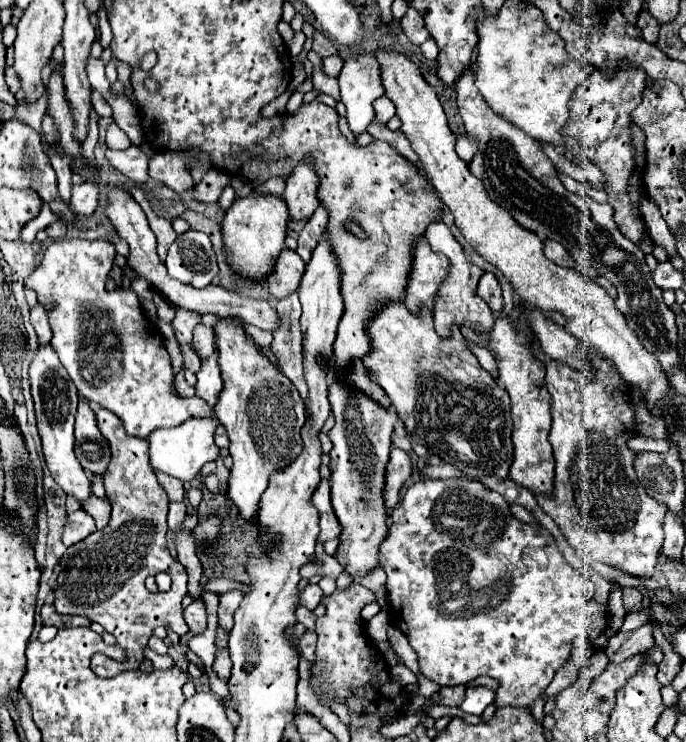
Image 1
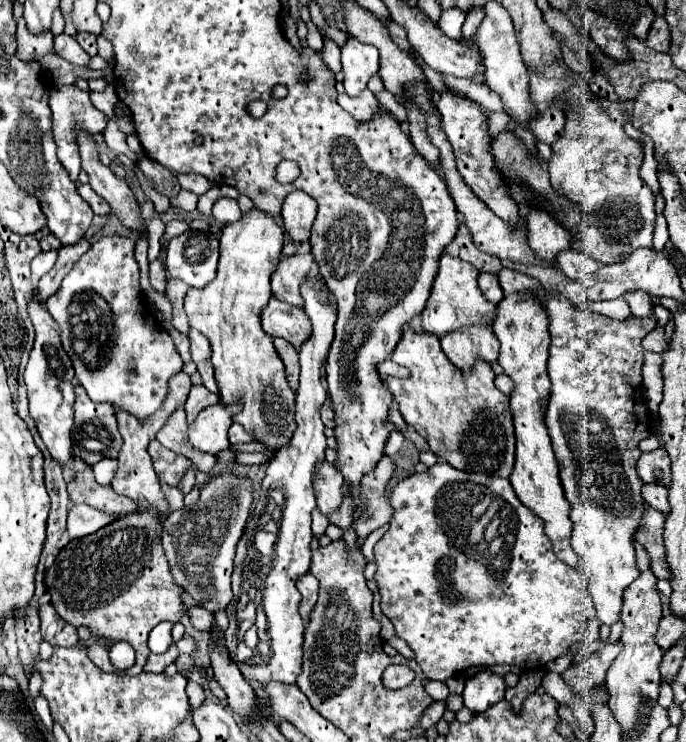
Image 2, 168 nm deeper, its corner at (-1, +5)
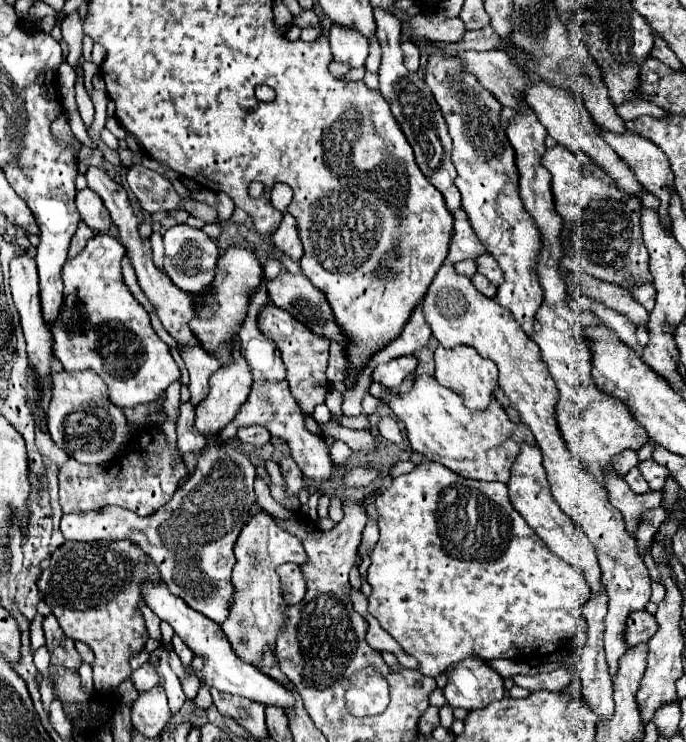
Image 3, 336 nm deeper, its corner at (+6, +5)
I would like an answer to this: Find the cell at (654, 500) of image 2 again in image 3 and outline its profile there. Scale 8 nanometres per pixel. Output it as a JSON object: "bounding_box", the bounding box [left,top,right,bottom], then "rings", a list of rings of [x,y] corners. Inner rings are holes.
{"bounding_box":[625,467,649,493],"rings":[[[633,467],[633,469],[625,475],[625,481],[627,481],[627,485],[631,487],[633,493],[647,493],[647,491],[649,491],[647,481],[643,479],[643,475],[641,475],[641,471],[639,471],[637,467]]]}

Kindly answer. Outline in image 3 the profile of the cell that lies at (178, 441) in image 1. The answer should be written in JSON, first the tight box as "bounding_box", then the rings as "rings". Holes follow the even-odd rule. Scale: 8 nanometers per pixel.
{"bounding_box":[195,341,251,435],"rings":[[[235,341],[233,345],[233,363],[229,365],[221,365],[209,379],[209,395],[197,405],[195,413],[197,413],[197,421],[195,421],[195,427],[201,435],[209,435],[213,431],[221,431],[239,411],[239,407],[247,401],[249,397],[249,391],[251,391],[251,371],[245,363],[245,359],[241,357],[239,353],[239,341]]]}

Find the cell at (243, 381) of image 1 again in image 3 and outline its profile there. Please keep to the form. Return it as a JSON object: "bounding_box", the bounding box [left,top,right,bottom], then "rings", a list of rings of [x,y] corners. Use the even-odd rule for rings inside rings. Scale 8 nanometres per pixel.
{"bounding_box":[191,247,263,363],"rings":[[[241,247],[227,249],[223,257],[217,261],[217,275],[213,281],[213,289],[207,291],[207,295],[199,301],[199,321],[191,321],[191,331],[199,337],[201,345],[207,347],[207,351],[213,351],[215,357],[221,363],[231,363],[231,349],[237,339],[237,331],[241,321],[247,315],[249,295],[259,285],[263,277],[263,269],[257,261],[257,257]]]}

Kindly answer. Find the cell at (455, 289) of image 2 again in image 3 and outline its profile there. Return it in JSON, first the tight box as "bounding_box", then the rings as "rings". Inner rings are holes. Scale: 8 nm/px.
{"bounding_box":[423,265,651,675],"rings":[[[443,265],[429,291],[423,297],[423,313],[439,343],[447,349],[457,345],[469,345],[479,355],[491,359],[499,367],[499,387],[511,401],[513,409],[517,409],[521,423],[525,423],[543,447],[543,467],[547,471],[547,479],[551,485],[551,493],[559,507],[571,517],[571,521],[585,531],[591,543],[597,547],[599,565],[603,571],[603,585],[609,597],[609,611],[605,617],[605,653],[611,675],[617,673],[619,657],[629,649],[623,641],[625,621],[637,611],[645,609],[651,595],[651,579],[643,559],[639,557],[639,549],[635,539],[627,533],[621,511],[615,511],[607,499],[607,491],[597,479],[587,471],[577,455],[567,451],[563,437],[559,435],[559,425],[555,423],[555,403],[557,403],[557,387],[547,371],[547,365],[539,359],[539,347],[523,333],[519,323],[511,319],[511,313],[495,303],[495,299],[479,293],[469,277],[457,275],[453,267]]]}

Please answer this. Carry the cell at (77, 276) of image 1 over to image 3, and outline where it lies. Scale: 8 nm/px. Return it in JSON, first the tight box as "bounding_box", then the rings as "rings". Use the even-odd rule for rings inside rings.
{"bounding_box":[53,233,181,407],"rings":[[[97,233],[87,241],[87,247],[63,265],[63,311],[61,321],[55,321],[53,353],[67,371],[93,369],[109,387],[111,403],[117,407],[135,407],[157,399],[173,381],[181,377],[167,345],[157,337],[151,327],[149,313],[137,303],[127,289],[121,275],[121,259],[125,247],[119,239]],[[85,313],[85,319],[71,321],[75,315]]]}

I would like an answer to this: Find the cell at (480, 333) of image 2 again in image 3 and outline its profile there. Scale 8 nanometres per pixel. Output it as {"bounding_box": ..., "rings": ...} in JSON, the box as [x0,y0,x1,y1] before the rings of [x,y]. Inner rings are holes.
{"bounding_box":[435,345,499,411],"rings":[[[443,345],[437,347],[437,351],[435,351],[435,379],[443,387],[455,391],[457,395],[463,395],[465,407],[475,409],[475,411],[487,409],[491,399],[495,397],[497,387],[499,387],[495,363],[489,359],[483,359],[473,347],[467,347],[467,345],[459,345],[453,349],[445,349]]]}

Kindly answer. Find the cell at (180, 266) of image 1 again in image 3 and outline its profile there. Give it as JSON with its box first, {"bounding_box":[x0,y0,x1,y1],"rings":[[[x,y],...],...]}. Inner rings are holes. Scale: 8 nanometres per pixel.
{"bounding_box":[163,223,219,295],"rings":[[[183,223],[183,225],[171,227],[163,235],[163,243],[165,243],[165,263],[163,263],[165,273],[179,289],[199,295],[207,287],[211,287],[211,279],[215,277],[219,251],[217,251],[215,241],[209,235],[205,235],[201,229],[195,229],[195,227],[189,227]]]}

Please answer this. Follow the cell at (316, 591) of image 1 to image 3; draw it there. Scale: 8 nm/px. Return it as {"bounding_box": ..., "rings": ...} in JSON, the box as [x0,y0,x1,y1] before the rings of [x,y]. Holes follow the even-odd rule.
{"bounding_box":[277,563,307,605],"rings":[[[283,563],[283,567],[279,567],[277,575],[279,575],[279,579],[281,579],[283,601],[285,601],[287,605],[297,605],[297,603],[303,599],[305,591],[307,591],[305,579],[303,579],[303,575],[301,575],[299,565],[295,565],[295,563]]]}

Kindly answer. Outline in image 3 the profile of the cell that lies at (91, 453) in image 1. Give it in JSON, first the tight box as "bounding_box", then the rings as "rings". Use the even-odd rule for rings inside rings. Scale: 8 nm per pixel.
{"bounding_box":[47,369,129,465],"rings":[[[63,369],[59,373],[51,373],[51,385],[53,399],[47,409],[47,427],[55,445],[85,465],[115,459],[129,441],[129,427],[123,411],[107,399],[107,387],[103,387],[103,381],[95,371],[85,369],[69,373]]]}

